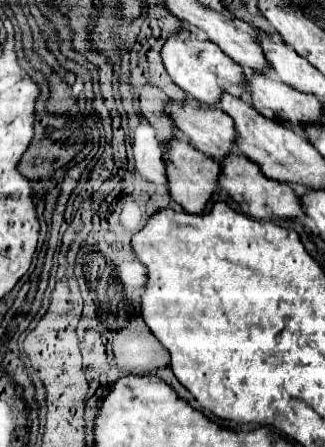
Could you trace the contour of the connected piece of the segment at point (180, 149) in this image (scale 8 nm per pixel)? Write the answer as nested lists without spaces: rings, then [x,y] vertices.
[[[171,139],[165,143],[165,173],[167,173],[167,187],[169,195],[175,203],[179,203],[187,213],[201,213],[205,209],[205,203],[209,201],[211,193],[217,189],[217,175],[219,175],[219,163],[211,159],[209,155],[201,153],[193,145],[181,139]]]

